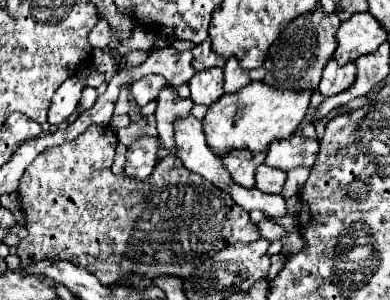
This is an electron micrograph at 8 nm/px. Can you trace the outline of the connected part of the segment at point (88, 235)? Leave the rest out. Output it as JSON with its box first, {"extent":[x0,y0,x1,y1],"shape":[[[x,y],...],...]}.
{"extent":[17,126,259,284],"shape":[[[89,126],[77,140],[49,148],[29,164],[19,184],[25,228],[29,230],[27,238],[17,246],[21,268],[51,258],[51,254],[61,254],[61,260],[85,266],[91,274],[109,274],[109,284],[117,284],[125,276],[143,276],[151,280],[159,276],[189,276],[197,264],[205,262],[221,248],[235,242],[249,244],[259,238],[249,214],[237,208],[237,204],[217,186],[189,172],[177,156],[161,160],[143,182],[113,174],[111,164],[117,144],[117,134],[111,126]]]}

